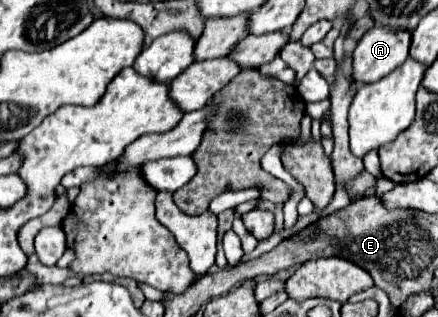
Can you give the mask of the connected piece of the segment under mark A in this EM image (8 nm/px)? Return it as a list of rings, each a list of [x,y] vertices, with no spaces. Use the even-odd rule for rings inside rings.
[[[382,24],[368,30],[360,38],[352,54],[354,60],[352,78],[356,82],[370,84],[390,74],[408,58],[410,36],[412,34],[406,28],[396,30]]]

